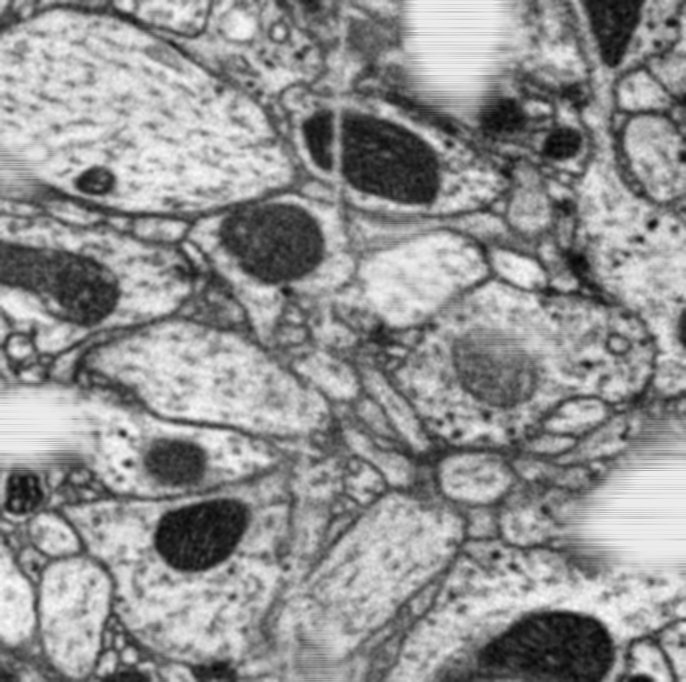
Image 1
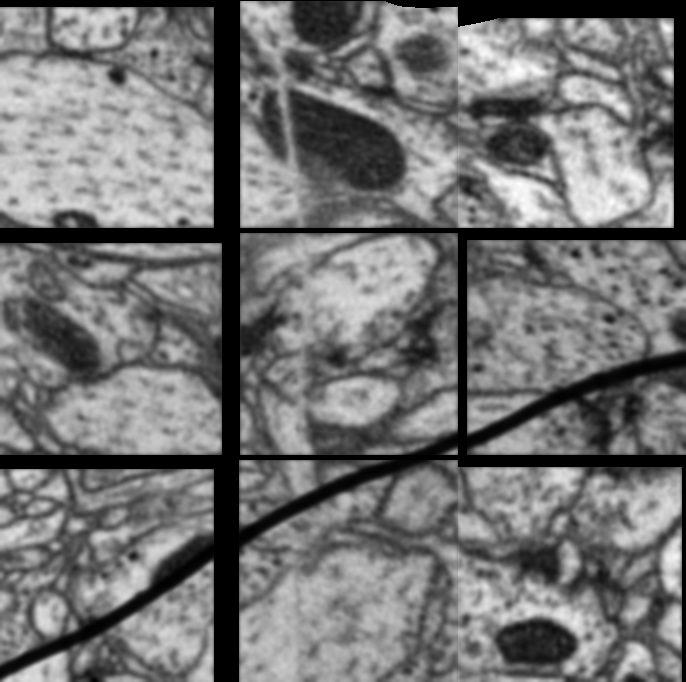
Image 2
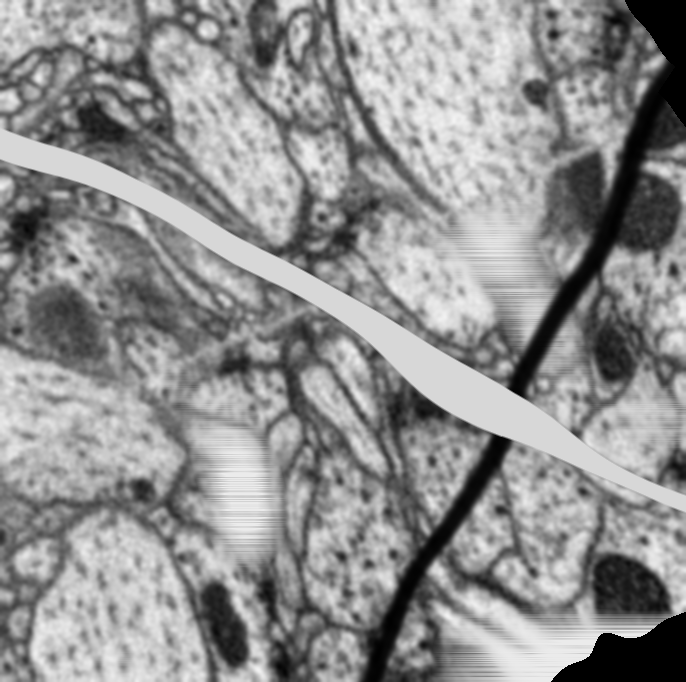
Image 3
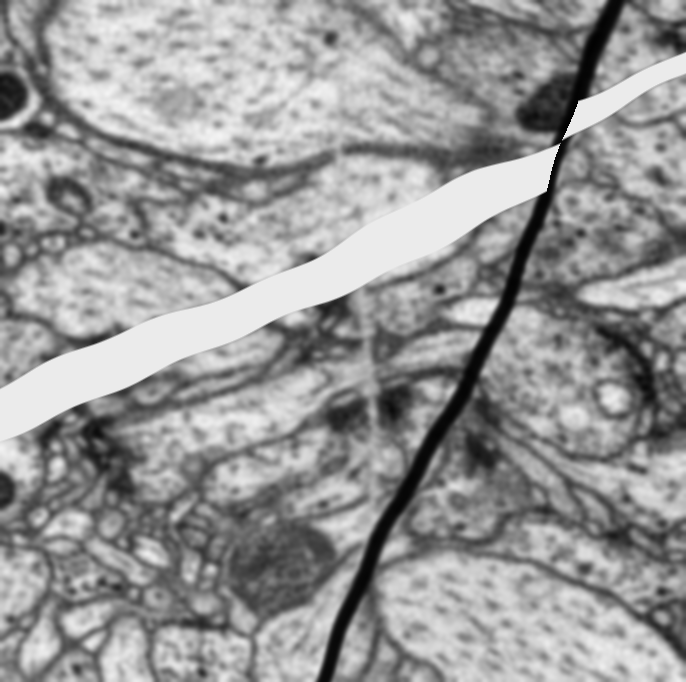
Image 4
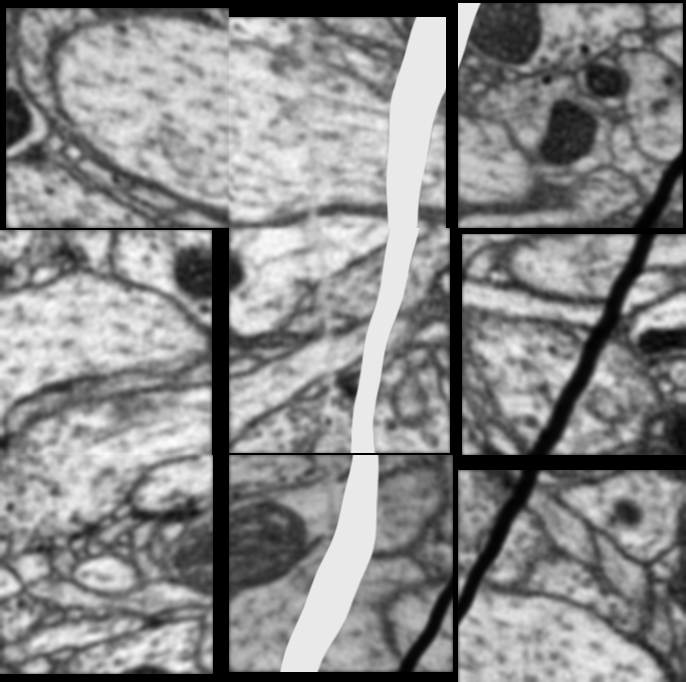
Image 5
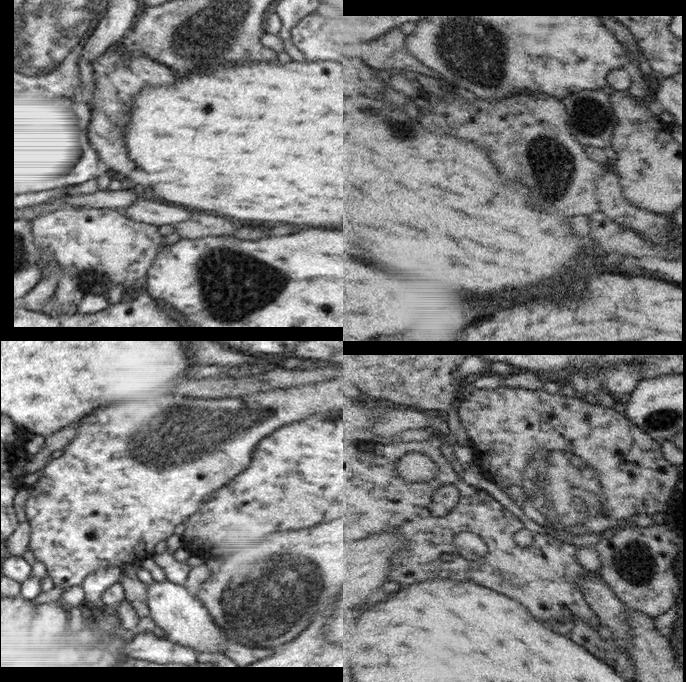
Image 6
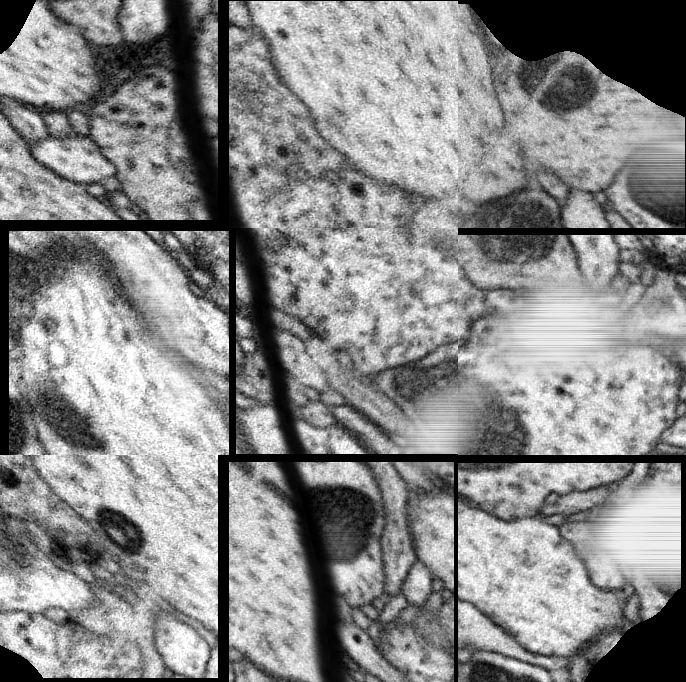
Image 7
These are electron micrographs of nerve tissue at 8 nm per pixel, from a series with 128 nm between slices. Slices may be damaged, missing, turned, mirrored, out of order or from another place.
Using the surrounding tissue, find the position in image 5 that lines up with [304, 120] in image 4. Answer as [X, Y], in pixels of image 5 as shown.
[270, 183]

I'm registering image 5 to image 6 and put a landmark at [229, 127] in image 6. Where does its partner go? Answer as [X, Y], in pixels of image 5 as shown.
[171, 91]

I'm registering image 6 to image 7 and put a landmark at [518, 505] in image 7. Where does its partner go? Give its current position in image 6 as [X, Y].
[78, 422]

